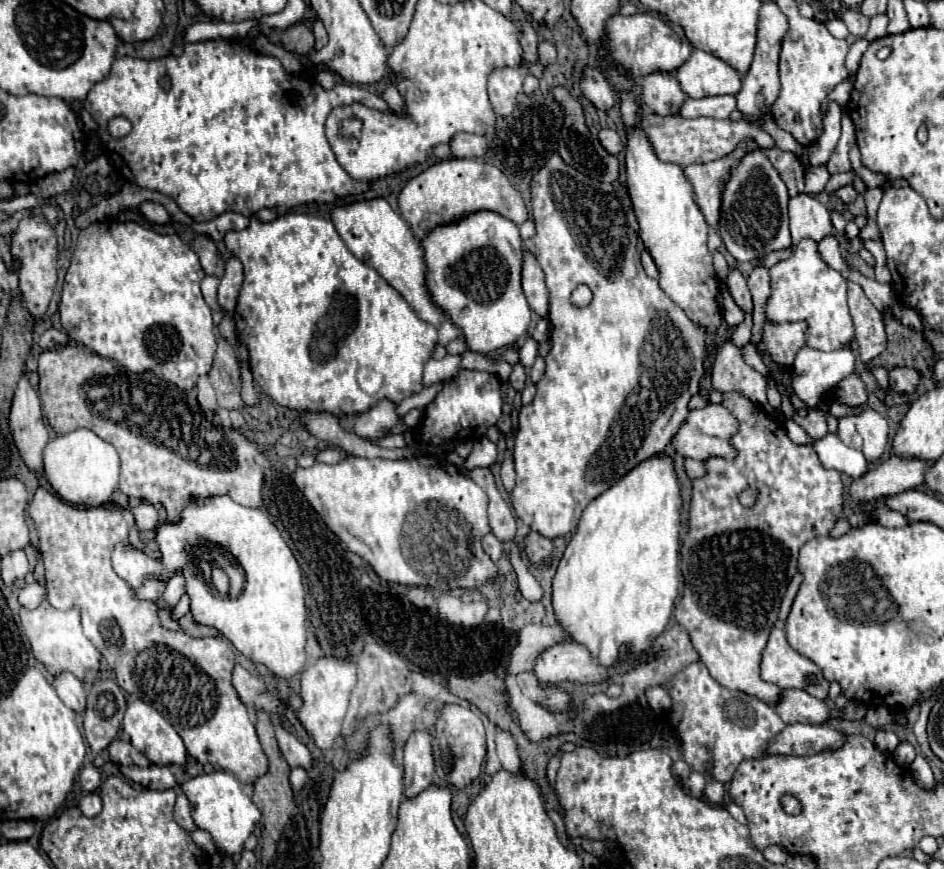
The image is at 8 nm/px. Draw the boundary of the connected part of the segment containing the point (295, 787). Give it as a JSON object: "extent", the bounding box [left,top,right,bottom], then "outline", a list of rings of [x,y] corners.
{"extent":[290,769,308,793],"outline":[[[294,769],[294,771],[290,773],[290,785],[292,785],[292,791],[294,791],[294,793],[296,793],[296,791],[302,791],[304,785],[306,785],[306,779],[308,779],[308,775],[306,775],[304,769]]]}

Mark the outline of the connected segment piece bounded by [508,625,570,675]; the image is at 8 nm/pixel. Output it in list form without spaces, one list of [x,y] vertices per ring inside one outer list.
[[[526,625],[518,633],[518,641],[508,655],[508,675],[518,675],[524,671],[532,671],[534,659],[550,645],[558,641],[570,641],[568,635],[558,627],[544,627],[544,625]]]

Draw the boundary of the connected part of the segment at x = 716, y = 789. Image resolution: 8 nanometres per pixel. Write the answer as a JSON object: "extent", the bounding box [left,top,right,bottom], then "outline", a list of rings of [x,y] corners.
{"extent":[704,779,724,805],"outline":[[[710,779],[708,785],[706,785],[706,789],[704,789],[704,795],[706,795],[706,799],[710,803],[720,805],[722,803],[722,795],[724,795],[724,785],[720,781],[716,781],[716,779]]]}

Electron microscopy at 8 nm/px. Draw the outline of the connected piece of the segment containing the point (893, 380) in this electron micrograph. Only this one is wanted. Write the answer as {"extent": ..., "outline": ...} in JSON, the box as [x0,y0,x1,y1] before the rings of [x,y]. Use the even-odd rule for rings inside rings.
{"extent":[890,367,920,395],"outline":[[[896,367],[890,371],[890,389],[898,395],[914,393],[918,389],[918,383],[920,383],[920,375],[916,369]]]}

